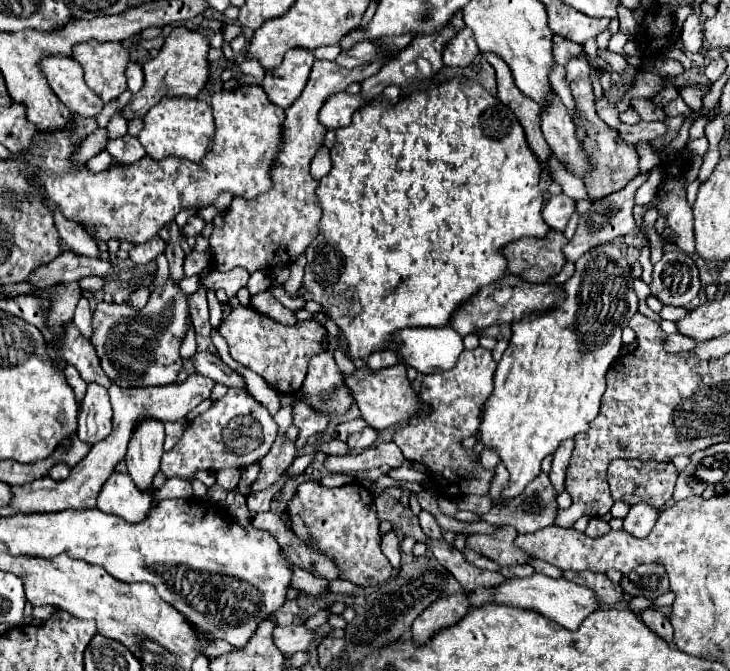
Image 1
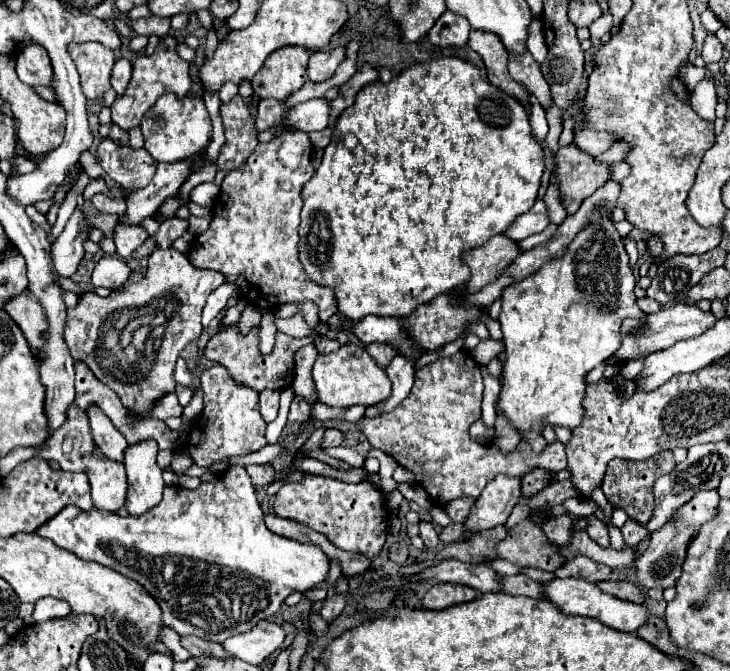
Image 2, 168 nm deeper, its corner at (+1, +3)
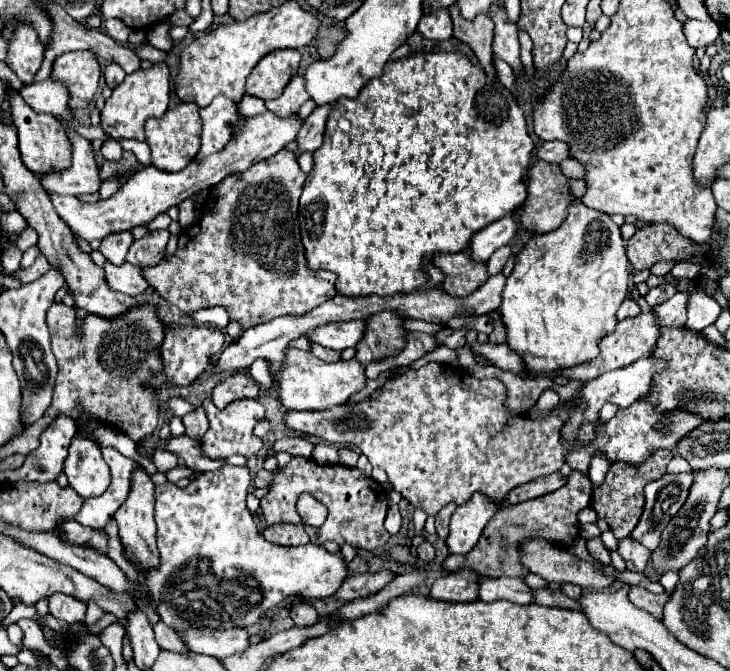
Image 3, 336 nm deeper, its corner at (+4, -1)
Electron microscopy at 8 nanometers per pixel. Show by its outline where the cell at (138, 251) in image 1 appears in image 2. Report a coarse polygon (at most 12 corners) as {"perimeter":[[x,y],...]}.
{"perimeter":[[116,226],[118,256],[130,260],[148,240],[142,226]]}

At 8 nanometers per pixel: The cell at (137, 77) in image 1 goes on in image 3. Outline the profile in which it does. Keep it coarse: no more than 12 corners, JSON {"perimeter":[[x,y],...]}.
{"perimeter":[[119,64],[103,70],[107,86],[115,88],[123,82],[125,72]]}

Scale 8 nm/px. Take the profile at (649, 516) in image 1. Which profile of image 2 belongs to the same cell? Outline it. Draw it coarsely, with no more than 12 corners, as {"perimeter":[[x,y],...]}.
{"perimeter":[[636,520],[622,526],[628,546],[638,546],[648,536],[648,528]]}

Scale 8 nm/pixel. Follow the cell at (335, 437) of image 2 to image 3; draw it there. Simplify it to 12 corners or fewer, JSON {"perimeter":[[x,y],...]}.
{"perimeter":[[303,436],[281,438],[273,452],[311,456],[313,444]]}

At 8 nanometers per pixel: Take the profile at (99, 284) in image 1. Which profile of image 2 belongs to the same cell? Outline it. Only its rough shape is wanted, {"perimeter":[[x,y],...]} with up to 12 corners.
{"perimeter":[[102,256],[92,272],[94,288],[116,290],[132,270],[116,256]]}

